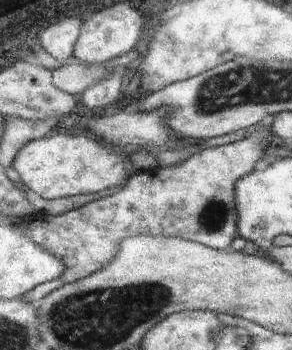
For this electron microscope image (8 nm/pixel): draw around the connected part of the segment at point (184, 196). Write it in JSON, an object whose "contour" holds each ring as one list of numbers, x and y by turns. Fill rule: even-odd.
{"contour":[[260,125,257,126,256,131,243,140,199,151,179,166,137,171,130,177,131,179,128,180,122,191,109,197,90,201,61,215,35,213,31,221,28,221,30,228,27,229,27,237,38,245,44,245,44,249,50,249,52,253,64,255,63,261,66,262,68,273,64,271,64,275,58,277,56,281,44,283,44,285,40,285,40,289,32,289,32,293,28,293,28,297,22,296,20,299,25,302,40,301,52,289,94,273,96,269,100,269,104,263,108,263,116,255,122,240,137,234,176,236,204,244,209,248,228,249,234,241,234,237,238,235,238,211,234,197,236,183,247,173,254,171,254,164,262,158,264,147,267,145,268,131,271,132,271,127,263,129]]}

